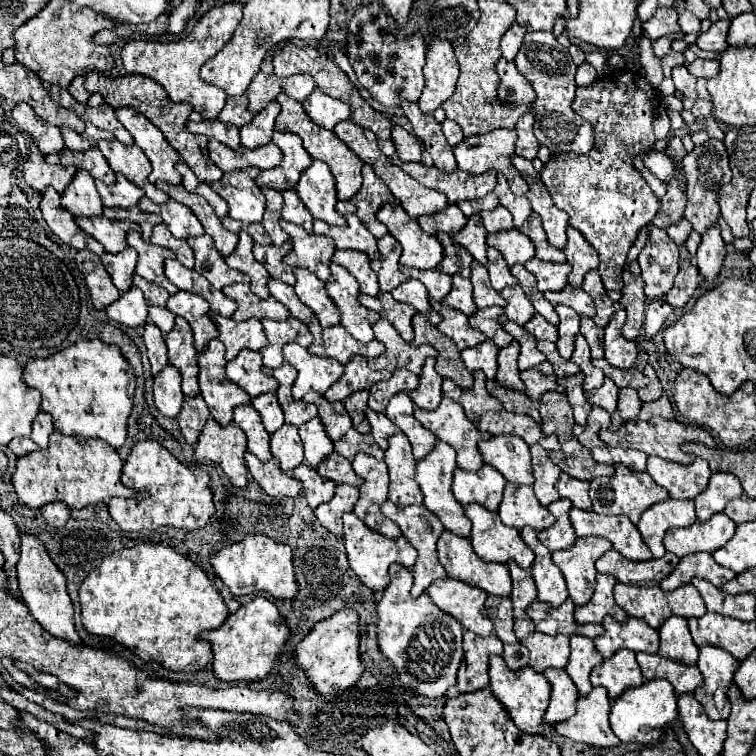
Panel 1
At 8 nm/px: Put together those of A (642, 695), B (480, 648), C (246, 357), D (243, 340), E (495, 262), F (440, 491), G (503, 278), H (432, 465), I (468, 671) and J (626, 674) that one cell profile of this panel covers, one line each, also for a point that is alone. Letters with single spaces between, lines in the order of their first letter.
A
B I
C
D
E G
F H
J

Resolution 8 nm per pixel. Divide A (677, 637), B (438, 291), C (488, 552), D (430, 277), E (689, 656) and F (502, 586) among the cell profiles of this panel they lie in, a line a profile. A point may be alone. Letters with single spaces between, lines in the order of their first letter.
A E
B D
C
F

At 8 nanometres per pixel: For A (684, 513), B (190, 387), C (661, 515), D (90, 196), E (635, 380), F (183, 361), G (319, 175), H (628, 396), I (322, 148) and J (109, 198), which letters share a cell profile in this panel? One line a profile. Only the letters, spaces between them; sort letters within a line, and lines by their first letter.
A C
B F
D
E
G
H
I
J

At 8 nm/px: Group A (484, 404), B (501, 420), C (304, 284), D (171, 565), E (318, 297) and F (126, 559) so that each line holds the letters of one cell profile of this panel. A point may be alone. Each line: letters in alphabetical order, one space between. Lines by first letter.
A
B
C E
D F

